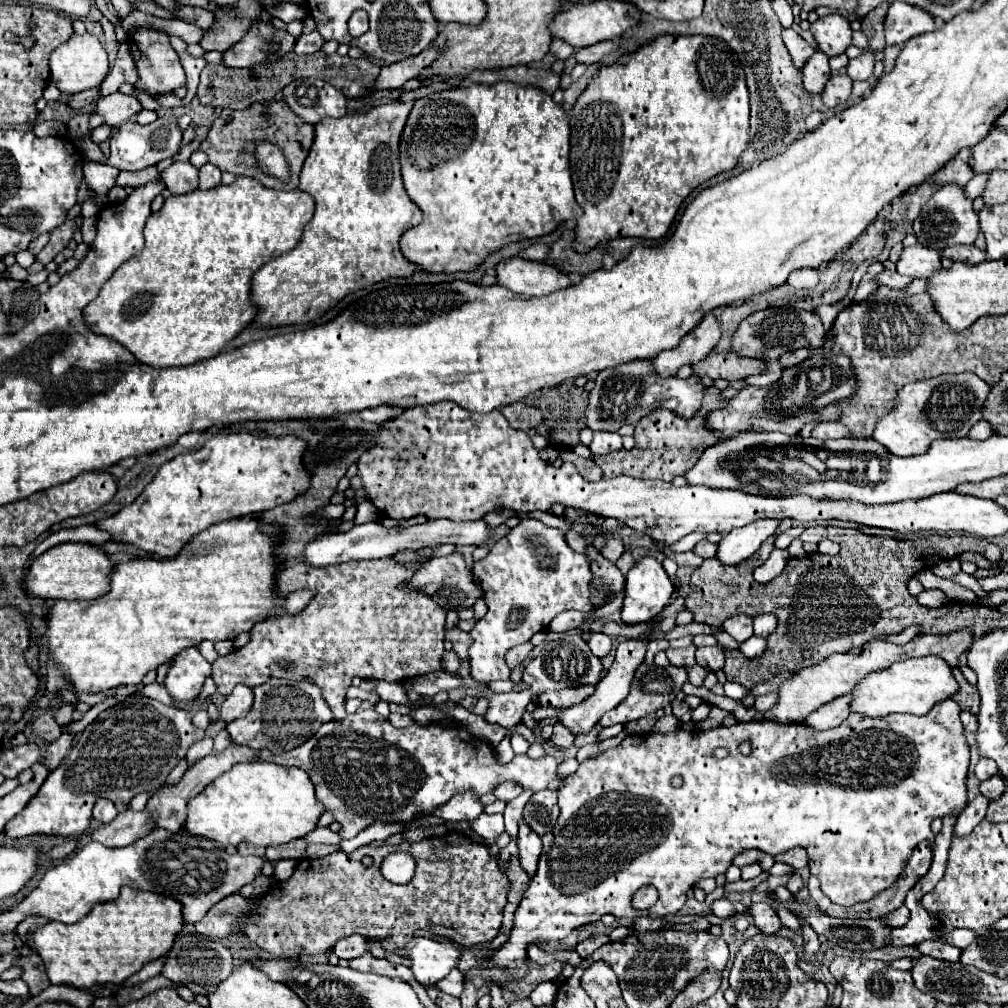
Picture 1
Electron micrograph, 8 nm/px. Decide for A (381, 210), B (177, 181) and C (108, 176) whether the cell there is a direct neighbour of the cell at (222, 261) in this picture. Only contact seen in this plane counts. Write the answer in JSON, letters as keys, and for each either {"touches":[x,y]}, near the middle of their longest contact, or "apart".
{"A":{"touches":[281,254]},"B":{"touches":[185,193]},"C":"apart"}

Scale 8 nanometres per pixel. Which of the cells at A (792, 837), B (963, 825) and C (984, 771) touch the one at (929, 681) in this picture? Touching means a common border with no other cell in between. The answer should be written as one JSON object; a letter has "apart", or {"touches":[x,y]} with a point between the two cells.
{"A":{"touches":[900,713]},"B":"apart","C":"apart"}

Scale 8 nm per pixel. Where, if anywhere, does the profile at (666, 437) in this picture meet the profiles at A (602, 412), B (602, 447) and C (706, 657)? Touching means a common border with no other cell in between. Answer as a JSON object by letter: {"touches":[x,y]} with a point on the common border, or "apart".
{"A":{"touches":[673,412]},"B":{"touches":[608,453]},"C":"apart"}

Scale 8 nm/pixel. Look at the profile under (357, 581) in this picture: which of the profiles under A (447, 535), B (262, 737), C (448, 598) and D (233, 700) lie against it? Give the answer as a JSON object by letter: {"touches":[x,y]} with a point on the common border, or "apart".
{"A":{"touches":[343,562]},"B":{"touches":[300,680]},"C":{"touches":[423,591]},"D":{"touches":[241,684]}}

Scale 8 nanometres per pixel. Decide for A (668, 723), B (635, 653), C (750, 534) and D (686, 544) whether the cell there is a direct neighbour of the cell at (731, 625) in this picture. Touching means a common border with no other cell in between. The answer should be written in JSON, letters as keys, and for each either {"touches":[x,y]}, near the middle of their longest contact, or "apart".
{"A":"apart","B":"apart","C":"apart","D":"apart"}

